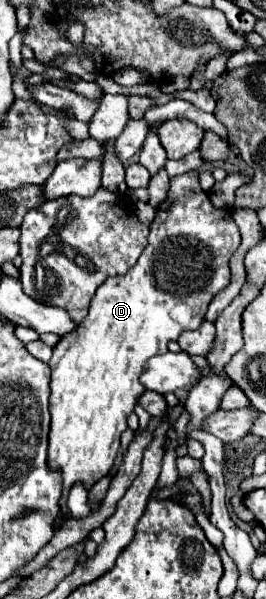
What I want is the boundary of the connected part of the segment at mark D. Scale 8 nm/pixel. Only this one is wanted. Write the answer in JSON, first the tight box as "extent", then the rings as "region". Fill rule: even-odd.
{"extent":[48,171,240,513],"region":[[[198,171],[170,179],[168,197],[156,209],[156,219],[150,225],[148,247],[138,257],[136,265],[124,275],[108,277],[98,287],[86,319],[78,325],[78,329],[74,329],[74,333],[68,333],[56,343],[54,355],[48,363],[52,369],[48,465],[52,469],[62,469],[62,513],[68,513],[64,503],[76,481],[82,481],[90,489],[92,483],[112,469],[116,451],[120,449],[120,435],[126,429],[126,417],[134,411],[140,393],[144,393],[140,375],[146,359],[166,353],[168,343],[178,341],[182,331],[198,329],[214,295],[230,283],[228,261],[240,247],[240,231],[230,211],[232,209],[228,207],[218,209],[212,205],[210,195],[198,183]]]}

